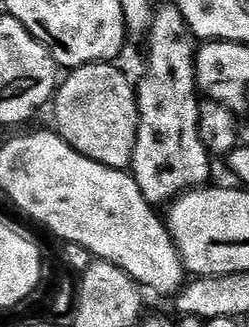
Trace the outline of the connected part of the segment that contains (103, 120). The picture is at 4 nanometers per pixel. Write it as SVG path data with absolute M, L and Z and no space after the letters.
M113 62L89 63L83 67L75 67L69 72L70 75L61 80L57 85L56 94L52 99L54 107L54 119L58 122L57 134L76 153L88 157L105 167L111 167L117 171L124 171L129 168L132 161L132 153L136 149L136 137L138 136L138 92L135 84L121 71L114 67Z

